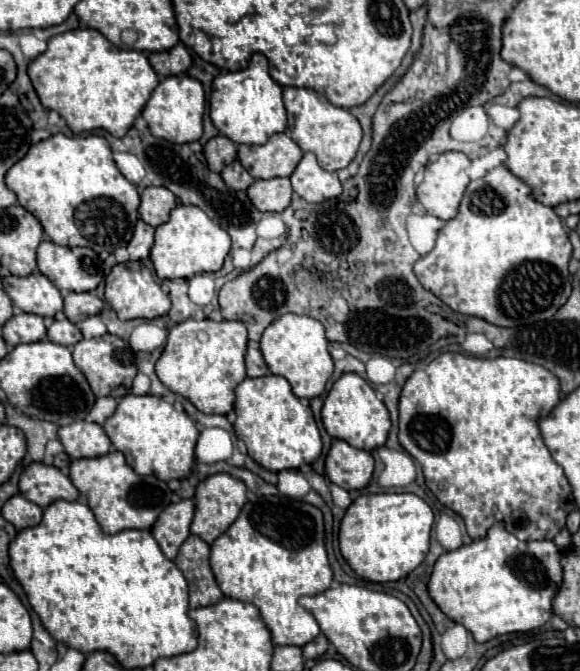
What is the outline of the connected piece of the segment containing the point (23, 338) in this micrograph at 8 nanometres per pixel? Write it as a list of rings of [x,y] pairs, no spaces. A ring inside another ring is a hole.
[[[19,313],[13,315],[5,325],[3,325],[3,339],[9,349],[21,345],[21,343],[33,343],[33,341],[43,341],[47,337],[47,329],[43,323],[43,317],[31,315],[31,313]]]

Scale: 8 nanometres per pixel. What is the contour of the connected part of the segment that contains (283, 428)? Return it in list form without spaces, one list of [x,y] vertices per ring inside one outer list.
[[[265,375],[257,379],[243,379],[235,389],[235,435],[247,447],[247,455],[269,471],[297,469],[303,463],[313,463],[321,451],[321,435],[309,405],[301,403],[299,397],[291,391],[291,385],[285,377]]]

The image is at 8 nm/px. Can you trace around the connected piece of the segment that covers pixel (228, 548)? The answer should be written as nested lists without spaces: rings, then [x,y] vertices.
[[[285,495],[247,501],[239,513],[239,519],[211,545],[211,569],[225,597],[253,603],[261,611],[261,617],[271,631],[275,645],[303,647],[321,633],[315,617],[299,605],[299,597],[323,593],[331,587],[333,581],[333,569],[325,551],[323,515],[315,505]]]

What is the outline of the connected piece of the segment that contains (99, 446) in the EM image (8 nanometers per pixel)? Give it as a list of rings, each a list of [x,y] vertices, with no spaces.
[[[75,421],[71,425],[61,427],[59,439],[71,459],[101,457],[107,455],[111,449],[111,439],[107,437],[105,429],[89,421]]]

